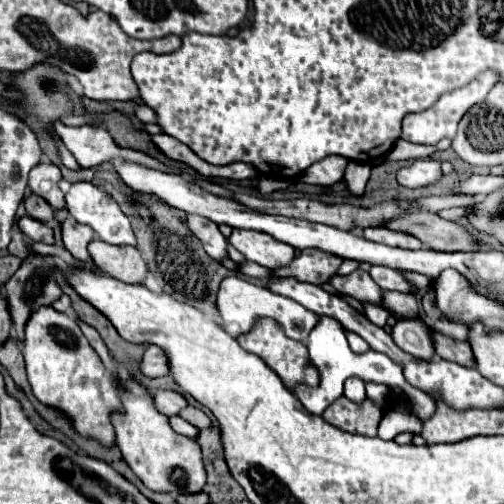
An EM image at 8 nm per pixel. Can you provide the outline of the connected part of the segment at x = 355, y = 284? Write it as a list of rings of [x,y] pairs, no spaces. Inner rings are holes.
[[[356,269],[354,273],[346,275],[346,277],[338,277],[334,275],[330,279],[332,287],[338,291],[338,293],[344,293],[344,295],[350,295],[354,299],[358,299],[360,303],[372,303],[372,305],[378,305],[378,307],[384,307],[382,305],[382,289],[372,281],[372,277],[362,271],[362,269]]]

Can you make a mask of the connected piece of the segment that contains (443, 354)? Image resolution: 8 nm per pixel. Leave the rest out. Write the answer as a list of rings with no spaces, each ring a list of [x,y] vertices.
[[[430,329],[430,337],[434,343],[434,351],[440,359],[446,359],[458,365],[466,365],[466,367],[474,367],[474,355],[472,355],[468,341],[456,341],[452,337],[442,335],[436,329]]]

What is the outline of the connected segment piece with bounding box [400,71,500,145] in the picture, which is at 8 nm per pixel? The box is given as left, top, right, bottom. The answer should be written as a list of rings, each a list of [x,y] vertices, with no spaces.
[[[484,71],[482,75],[478,75],[478,79],[474,79],[466,87],[458,87],[454,91],[444,93],[430,109],[426,109],[422,113],[410,113],[410,115],[406,115],[404,121],[402,121],[402,133],[400,133],[400,137],[406,139],[406,141],[410,141],[410,143],[424,143],[424,145],[434,145],[434,143],[438,143],[444,137],[452,139],[456,135],[456,125],[464,117],[464,113],[472,105],[480,103],[488,95],[488,91],[498,83],[498,79],[500,79],[500,75],[496,71]]]

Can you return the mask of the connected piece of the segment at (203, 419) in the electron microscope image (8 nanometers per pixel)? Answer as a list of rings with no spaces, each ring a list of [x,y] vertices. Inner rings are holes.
[[[184,407],[180,413],[178,413],[182,419],[186,419],[188,423],[192,423],[194,427],[198,427],[198,429],[206,429],[206,427],[210,427],[210,419],[206,417],[206,413],[204,411],[200,411],[200,409],[196,409],[196,407]]]

